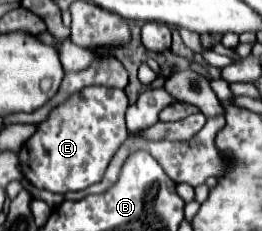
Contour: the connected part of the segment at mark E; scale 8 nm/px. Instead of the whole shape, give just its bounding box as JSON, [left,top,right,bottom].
[19,85,127,195]

